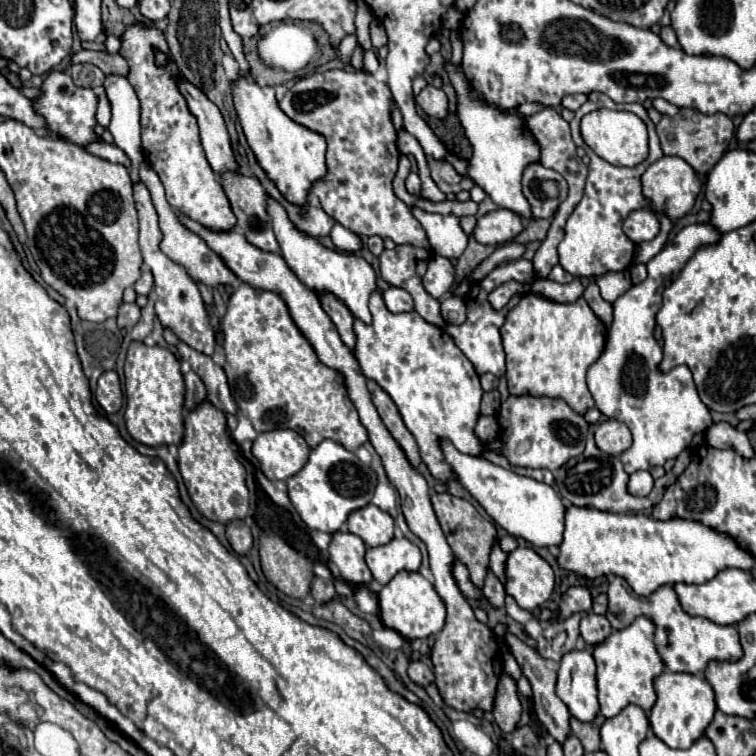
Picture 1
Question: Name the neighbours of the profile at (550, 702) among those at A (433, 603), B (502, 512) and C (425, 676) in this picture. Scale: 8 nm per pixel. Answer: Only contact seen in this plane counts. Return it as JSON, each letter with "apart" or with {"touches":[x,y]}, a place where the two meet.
{"A":"apart","B":"apart","C":"apart"}

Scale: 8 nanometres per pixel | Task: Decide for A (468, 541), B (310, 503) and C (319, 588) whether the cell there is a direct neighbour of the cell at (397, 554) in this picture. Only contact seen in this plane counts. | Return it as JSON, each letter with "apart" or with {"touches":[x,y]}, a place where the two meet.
{"A":"apart","B":"apart","C":"apart"}

